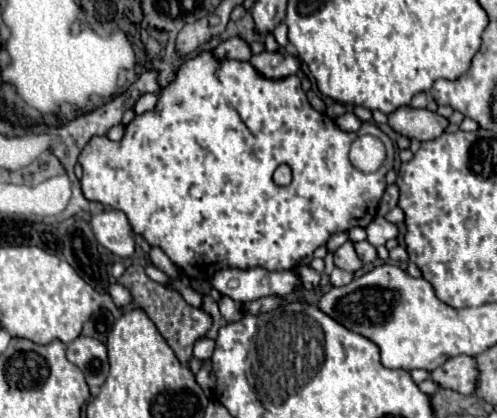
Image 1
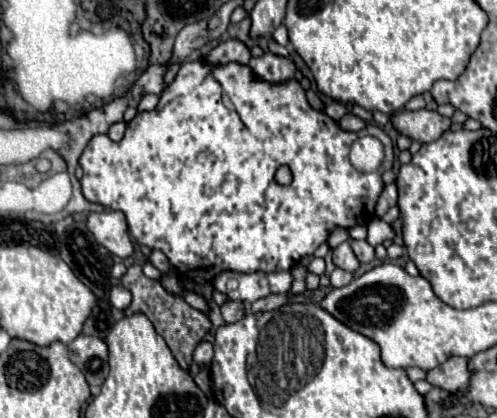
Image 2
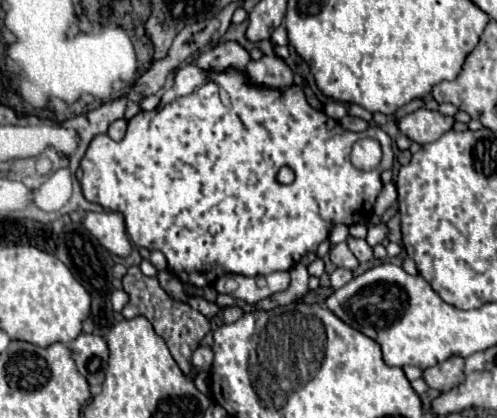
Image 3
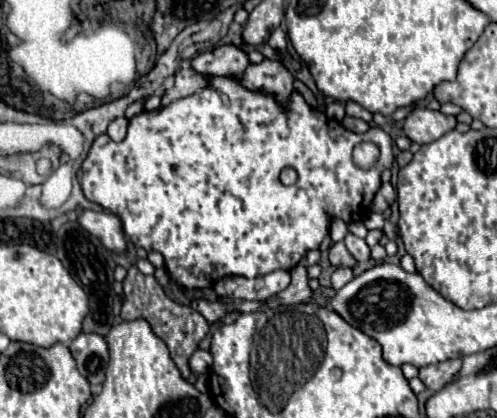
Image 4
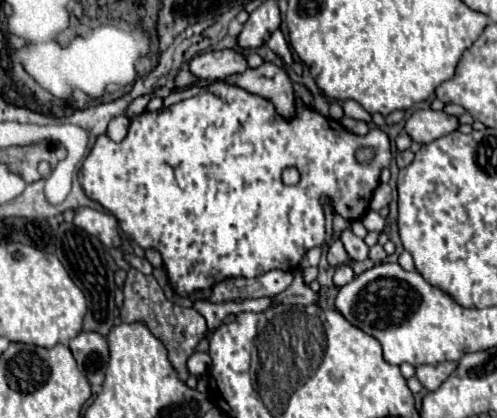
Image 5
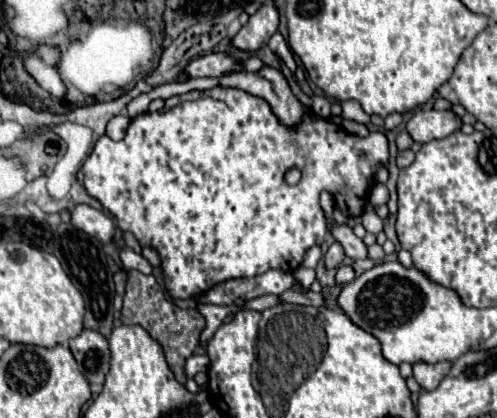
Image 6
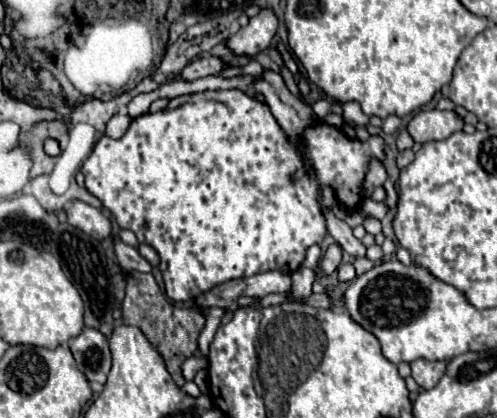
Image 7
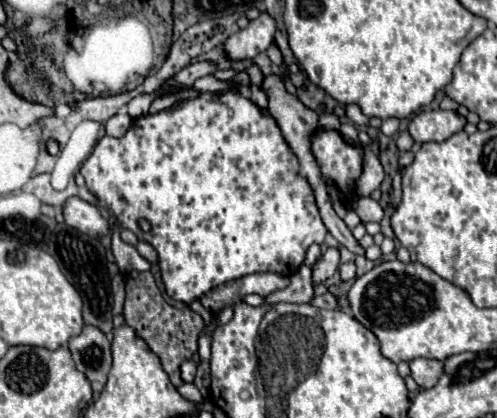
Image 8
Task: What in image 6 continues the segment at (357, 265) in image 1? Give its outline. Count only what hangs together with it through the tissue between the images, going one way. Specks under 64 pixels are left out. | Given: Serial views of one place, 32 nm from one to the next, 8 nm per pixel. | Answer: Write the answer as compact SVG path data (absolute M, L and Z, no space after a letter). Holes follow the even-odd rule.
M334 242L334 244L328 248L328 252L326 252L326 266L328 266L328 268L336 268L336 266L342 264L344 258L346 258L346 254L344 254L342 244L340 244L340 242Z

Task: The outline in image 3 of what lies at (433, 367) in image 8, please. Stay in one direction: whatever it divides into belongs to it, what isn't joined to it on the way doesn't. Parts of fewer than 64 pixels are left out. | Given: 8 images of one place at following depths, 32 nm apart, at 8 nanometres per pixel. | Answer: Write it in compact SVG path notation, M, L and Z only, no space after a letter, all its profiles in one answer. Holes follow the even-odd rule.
M452 356L446 362L424 370L424 380L428 382L430 388L436 390L456 388L458 384L464 382L464 358Z

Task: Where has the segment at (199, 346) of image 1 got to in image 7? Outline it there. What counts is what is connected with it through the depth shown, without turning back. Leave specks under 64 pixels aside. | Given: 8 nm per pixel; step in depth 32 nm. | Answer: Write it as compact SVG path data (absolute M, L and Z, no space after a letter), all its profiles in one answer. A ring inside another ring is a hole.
M192 356L192 358L188 358L186 362L184 362L184 366L182 366L182 372L184 372L184 378L186 380L194 380L194 374L202 368L202 366L208 366L208 360L204 358L204 356Z

